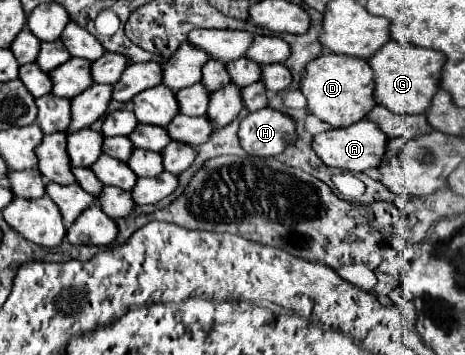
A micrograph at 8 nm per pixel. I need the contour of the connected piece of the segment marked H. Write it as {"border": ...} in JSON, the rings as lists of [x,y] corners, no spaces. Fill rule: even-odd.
{"border":[[[271,107],[249,113],[237,135],[243,151],[253,157],[275,157],[297,139],[293,119]]]}

